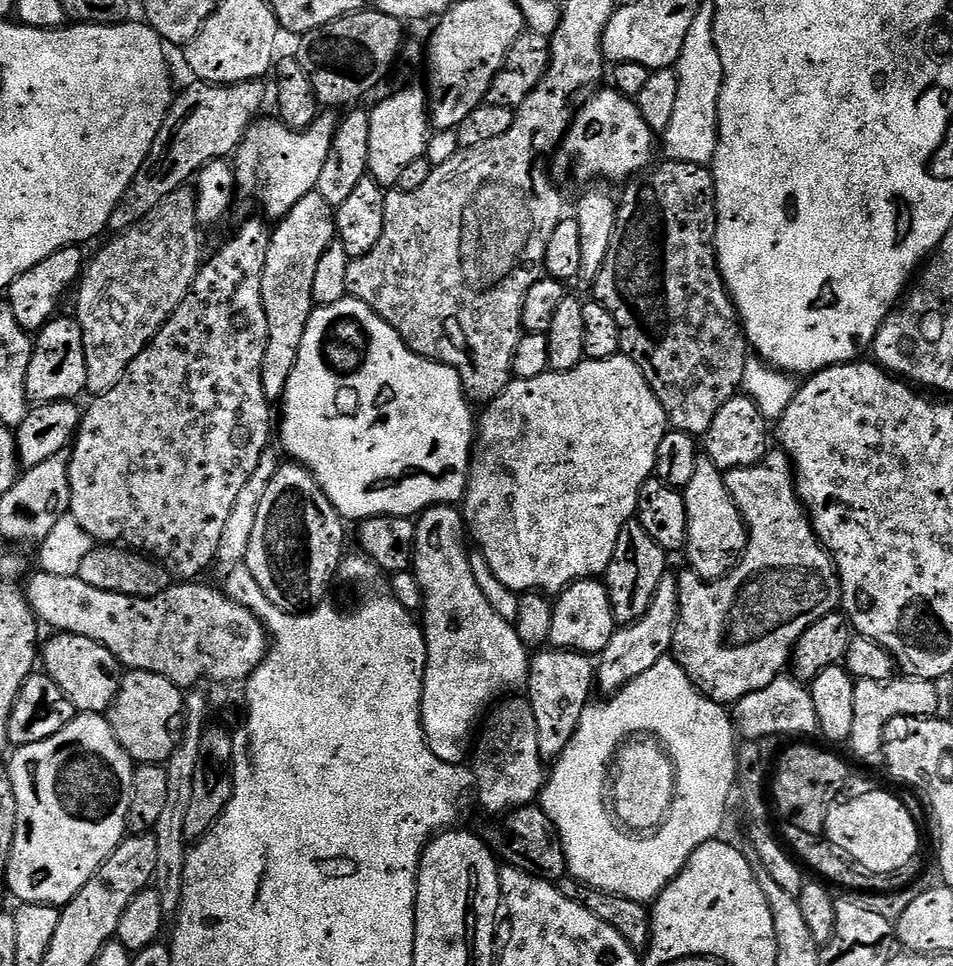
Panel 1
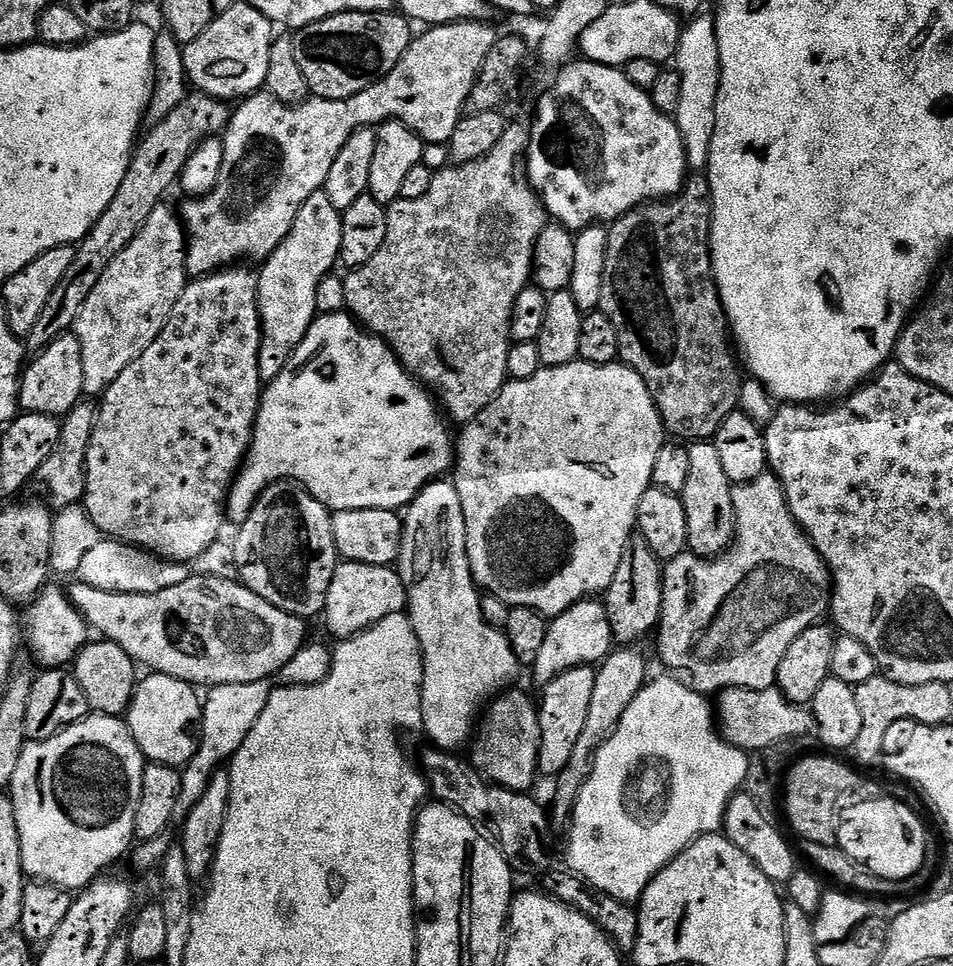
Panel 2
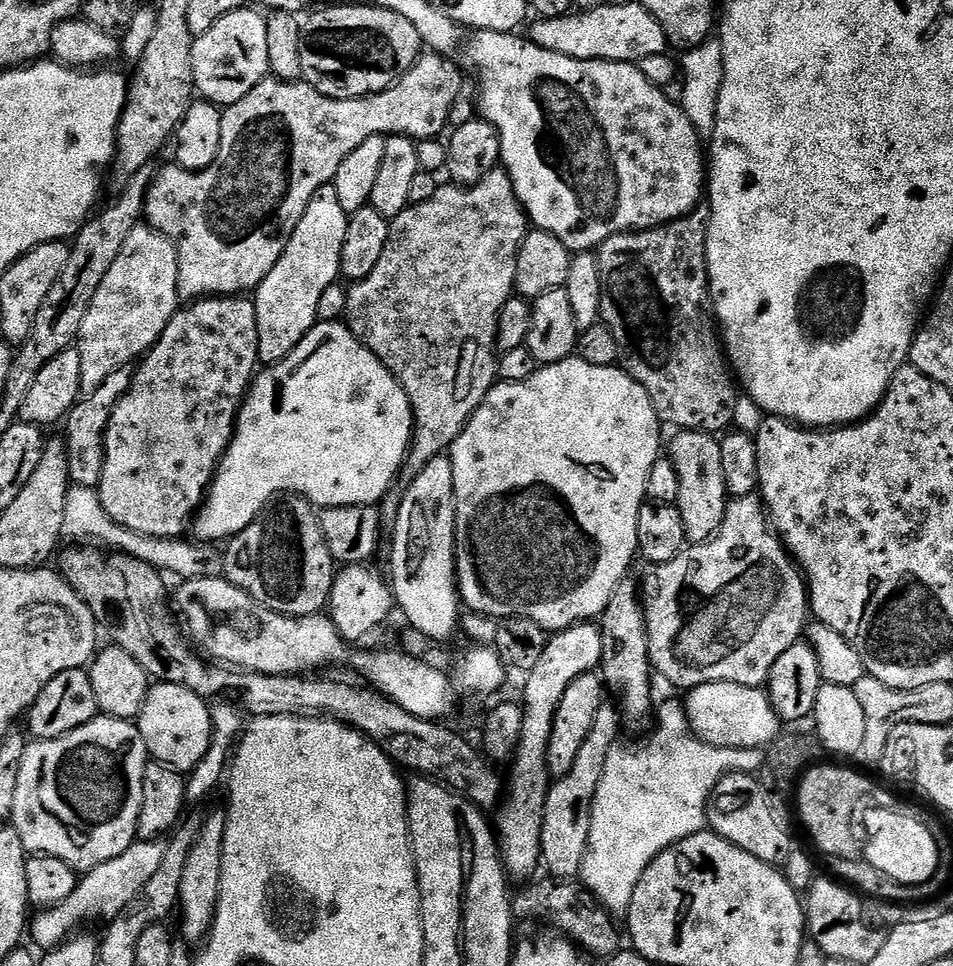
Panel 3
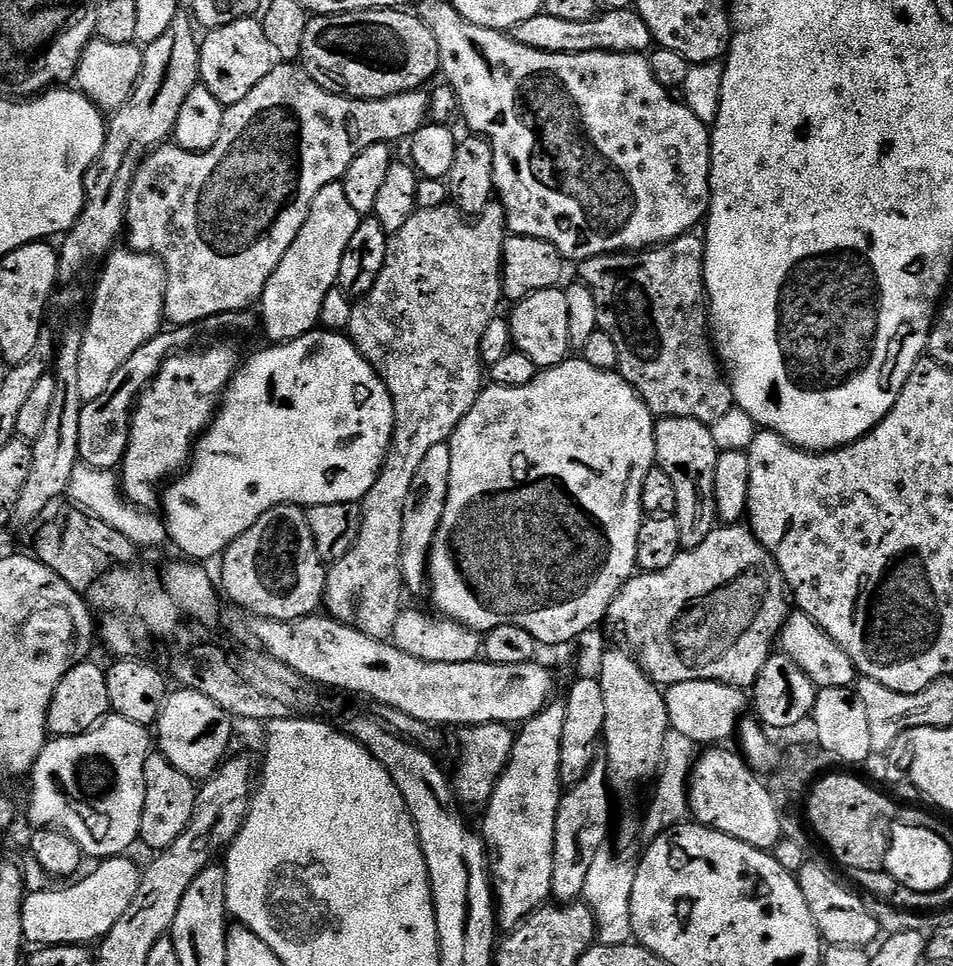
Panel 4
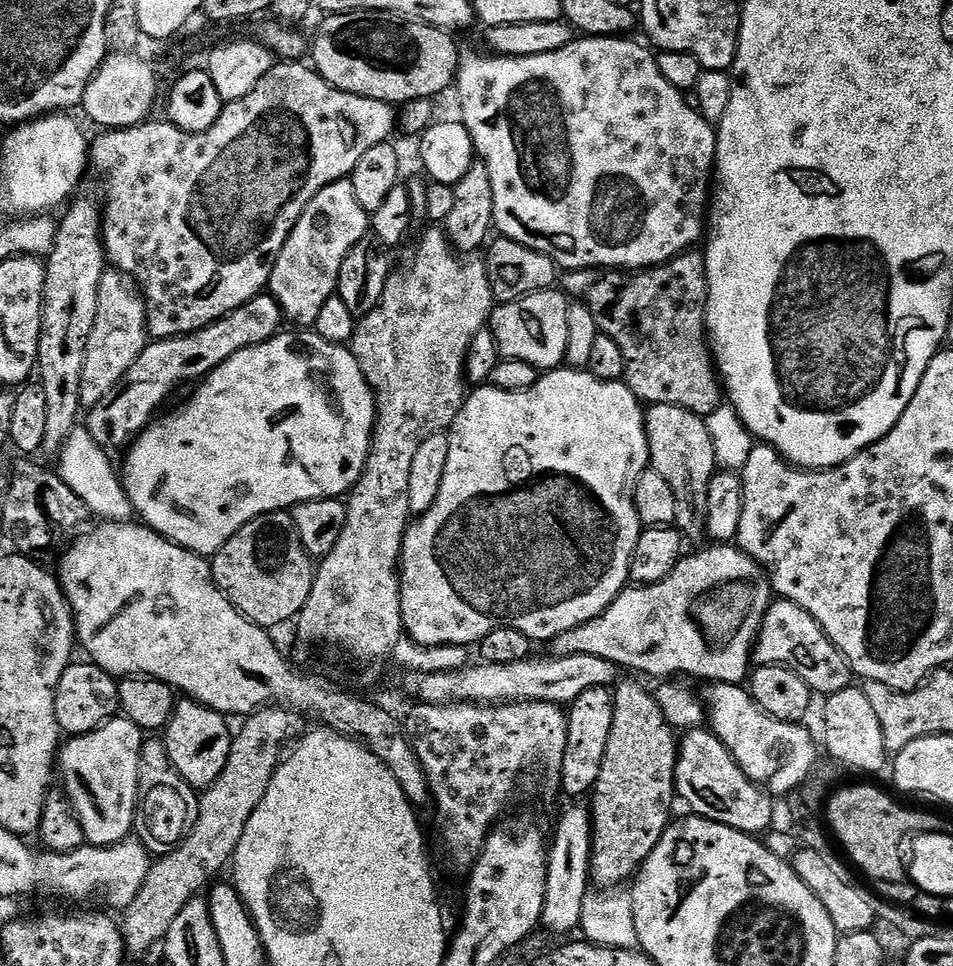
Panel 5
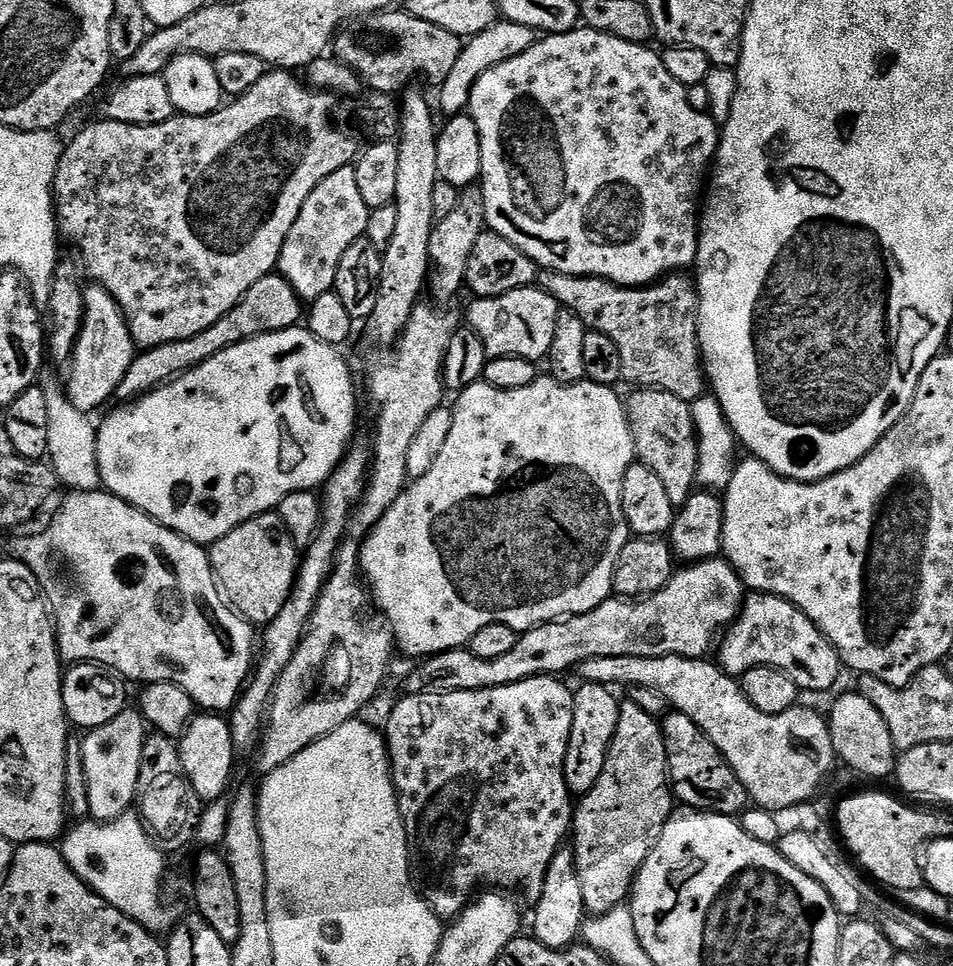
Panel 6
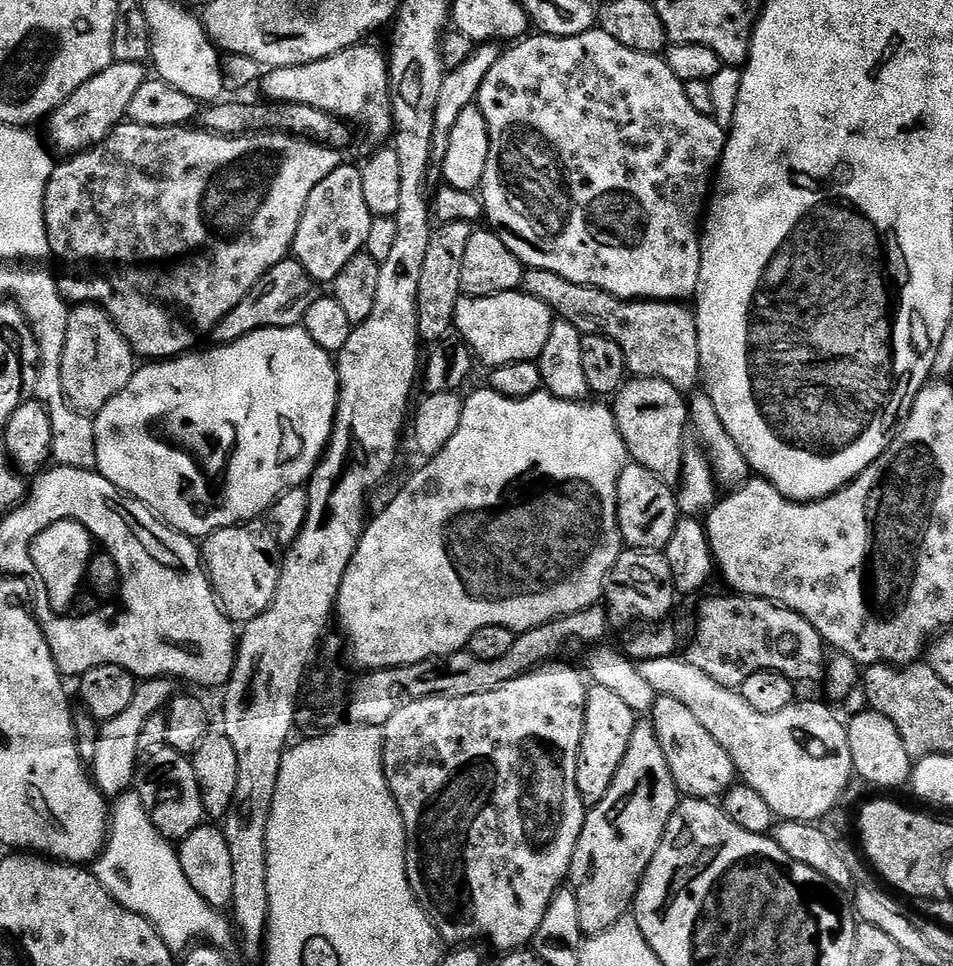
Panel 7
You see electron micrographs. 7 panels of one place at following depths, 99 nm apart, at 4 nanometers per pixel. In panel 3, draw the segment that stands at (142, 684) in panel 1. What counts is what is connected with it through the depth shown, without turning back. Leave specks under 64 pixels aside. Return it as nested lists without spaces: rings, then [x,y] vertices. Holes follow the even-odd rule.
[[[153,683],[148,689],[148,697],[138,717],[138,727],[142,734],[142,742],[146,742],[149,757],[155,763],[164,764],[181,774],[191,773],[198,762],[206,756],[212,738],[212,708],[209,701],[203,700],[198,694],[186,690],[184,684]]]

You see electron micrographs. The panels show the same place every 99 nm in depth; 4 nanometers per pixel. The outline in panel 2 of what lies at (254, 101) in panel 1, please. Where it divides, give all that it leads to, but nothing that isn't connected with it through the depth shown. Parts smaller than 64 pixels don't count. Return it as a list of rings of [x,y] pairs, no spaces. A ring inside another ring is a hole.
[[[193,91],[182,103],[174,106],[174,110],[170,110],[170,114],[166,114],[166,118],[162,122],[153,124],[147,129],[148,137],[146,137],[146,132],[143,139],[137,143],[132,153],[130,166],[126,170],[126,178],[122,178],[122,186],[118,186],[118,194],[114,194],[114,198],[110,202],[110,206],[106,206],[102,218],[98,218],[98,222],[94,222],[92,229],[80,241],[76,248],[74,263],[70,265],[70,270],[66,270],[66,278],[62,278],[62,282],[58,282],[58,290],[54,290],[54,294],[50,294],[50,302],[46,302],[42,314],[38,317],[38,323],[34,325],[34,330],[30,330],[30,334],[26,338],[29,349],[39,350],[50,346],[59,336],[67,336],[75,329],[78,314],[82,314],[82,306],[86,306],[86,298],[90,298],[90,290],[94,290],[94,286],[98,286],[98,278],[102,278],[102,274],[106,274],[106,266],[110,266],[110,262],[114,262],[114,258],[118,254],[122,254],[122,250],[126,250],[126,246],[130,246],[130,242],[134,242],[134,238],[142,230],[146,218],[150,218],[150,214],[154,214],[154,210],[167,197],[164,195],[171,188],[177,187],[190,154],[194,154],[194,150],[202,141],[223,133],[224,129],[228,127],[228,120],[232,113],[233,109],[225,101],[218,100],[215,96],[208,96],[204,92]]]

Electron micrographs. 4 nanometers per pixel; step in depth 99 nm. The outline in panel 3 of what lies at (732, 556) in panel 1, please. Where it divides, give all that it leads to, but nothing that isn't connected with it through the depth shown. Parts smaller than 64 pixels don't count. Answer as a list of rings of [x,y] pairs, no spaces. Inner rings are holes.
[[[677,431],[672,440],[670,459],[674,462],[674,470],[678,470],[680,493],[675,505],[682,514],[682,522],[686,526],[686,538],[689,545],[706,544],[724,526],[724,515],[728,513],[728,487],[726,486],[726,473],[722,470],[722,450],[720,440],[711,432],[685,432]]]

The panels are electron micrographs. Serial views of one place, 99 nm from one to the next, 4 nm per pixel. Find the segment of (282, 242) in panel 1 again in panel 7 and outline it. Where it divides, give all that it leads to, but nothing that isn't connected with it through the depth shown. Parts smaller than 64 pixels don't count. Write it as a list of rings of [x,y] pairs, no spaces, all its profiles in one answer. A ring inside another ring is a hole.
[[[342,162],[310,190],[306,210],[302,210],[302,222],[298,222],[298,234],[294,234],[291,255],[317,285],[331,285],[338,274],[342,274],[342,266],[346,266],[354,254],[364,251],[373,219],[370,206],[366,206],[360,168]]]

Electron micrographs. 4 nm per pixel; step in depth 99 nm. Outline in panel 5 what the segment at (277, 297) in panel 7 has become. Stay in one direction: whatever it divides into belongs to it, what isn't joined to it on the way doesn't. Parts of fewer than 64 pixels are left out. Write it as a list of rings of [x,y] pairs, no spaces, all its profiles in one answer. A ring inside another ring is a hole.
[[[261,294],[250,298],[238,310],[218,318],[197,332],[171,336],[165,340],[153,339],[138,354],[134,366],[118,378],[118,386],[109,390],[93,408],[87,409],[86,427],[89,434],[105,450],[123,449],[153,423],[154,417],[161,411],[164,399],[175,390],[179,384],[190,380],[199,382],[213,372],[219,364],[226,362],[238,350],[246,350],[250,346],[258,346],[271,340],[282,328],[282,317],[278,302],[271,294]],[[281,324],[281,325],[280,325]],[[157,411],[157,412],[156,412]],[[156,412],[156,413],[155,413]],[[153,415],[153,416],[152,416]],[[124,444],[124,445],[123,445]]]

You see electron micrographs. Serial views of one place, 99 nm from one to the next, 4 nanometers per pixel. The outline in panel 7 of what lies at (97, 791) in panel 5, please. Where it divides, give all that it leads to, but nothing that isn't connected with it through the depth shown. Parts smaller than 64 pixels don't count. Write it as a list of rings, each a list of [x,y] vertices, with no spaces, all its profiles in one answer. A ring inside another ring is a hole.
[[[157,678],[137,683],[134,698],[130,706],[118,714],[118,718],[105,720],[99,725],[97,749],[90,763],[90,775],[97,788],[105,797],[115,798],[129,791],[134,784],[134,773],[138,767],[138,738],[151,716],[157,715],[171,701],[174,695],[173,681],[168,678]],[[161,707],[161,708],[160,708]]]

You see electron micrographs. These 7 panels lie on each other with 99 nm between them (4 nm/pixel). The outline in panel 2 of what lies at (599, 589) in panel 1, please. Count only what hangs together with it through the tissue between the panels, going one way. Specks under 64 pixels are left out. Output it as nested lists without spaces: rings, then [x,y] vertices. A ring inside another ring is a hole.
[[[589,598],[570,606],[570,610],[551,617],[542,650],[530,666],[530,672],[536,675],[537,685],[550,684],[566,670],[599,665],[613,648],[614,637],[604,605],[599,599]]]

